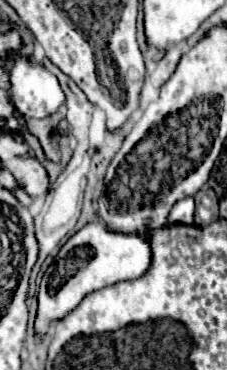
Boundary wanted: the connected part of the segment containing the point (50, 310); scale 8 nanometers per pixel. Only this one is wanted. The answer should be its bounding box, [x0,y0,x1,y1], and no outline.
[35,222,151,336]

